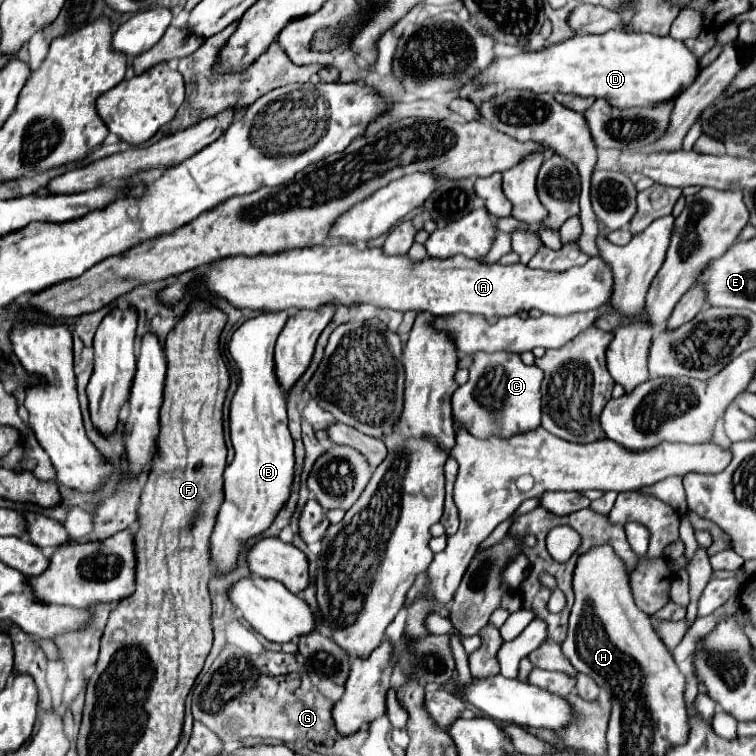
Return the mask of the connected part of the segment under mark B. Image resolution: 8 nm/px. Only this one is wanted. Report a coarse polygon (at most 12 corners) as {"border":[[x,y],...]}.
{"border":[[290,312],[230,340],[234,460],[210,538],[220,572],[288,500],[294,442],[274,344]]}

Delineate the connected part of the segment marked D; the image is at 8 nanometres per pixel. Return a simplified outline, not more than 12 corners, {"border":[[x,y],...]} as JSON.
{"border":[[610,30],[496,58],[474,86],[504,82],[672,102],[700,74],[682,40]]}

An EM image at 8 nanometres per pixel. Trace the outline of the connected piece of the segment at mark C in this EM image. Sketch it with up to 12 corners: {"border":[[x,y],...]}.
{"border":[[476,352],[452,394],[480,438],[540,426],[542,372],[520,354]]}

